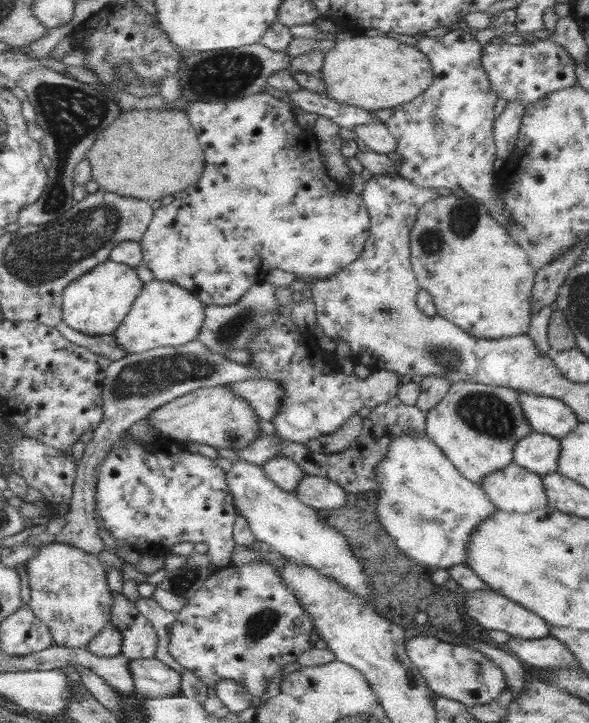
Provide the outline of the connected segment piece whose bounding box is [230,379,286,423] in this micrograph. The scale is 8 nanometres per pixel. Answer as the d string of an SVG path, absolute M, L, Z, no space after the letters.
M250 379L232 383L230 388L249 401L262 420L270 423L279 414L281 404L286 398L286 389L277 380Z

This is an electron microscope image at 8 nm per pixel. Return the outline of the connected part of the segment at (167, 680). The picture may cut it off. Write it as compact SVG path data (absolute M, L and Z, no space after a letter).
M156 657L131 660L131 672L135 679L135 693L139 696L167 698L182 694L183 676Z

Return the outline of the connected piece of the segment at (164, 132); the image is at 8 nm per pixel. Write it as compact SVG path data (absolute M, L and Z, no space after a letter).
M171 108L128 112L99 134L89 152L93 180L97 180L103 190L151 202L161 200L167 194L174 196L201 179L207 168L206 150L201 147L189 113Z

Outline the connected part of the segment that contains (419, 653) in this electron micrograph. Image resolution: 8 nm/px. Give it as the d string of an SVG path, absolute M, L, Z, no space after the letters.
M426 634L410 635L406 640L406 649L435 694L439 693L447 698L458 700L468 707L489 704L497 700L505 690L510 689L503 667L497 665L491 657L487 657L479 649L451 644L439 640L437 636L431 638Z

